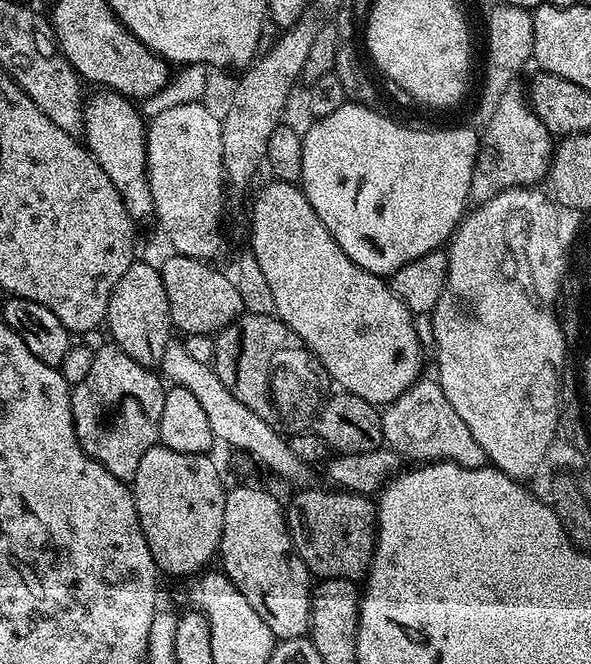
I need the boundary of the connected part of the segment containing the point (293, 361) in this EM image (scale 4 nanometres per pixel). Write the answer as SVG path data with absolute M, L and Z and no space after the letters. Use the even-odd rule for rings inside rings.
M250 312L242 314L221 332L215 333L216 349L212 355L212 364L218 378L222 386L226 386L226 390L230 390L230 394L242 402L242 406L250 406L250 410L254 410L254 414L258 414L258 418L262 418L262 422L269 424L275 432L295 434L309 431L330 392L328 371L320 359L304 345L302 338L290 330L290 326L286 326L275 315L263 316L260 312Z

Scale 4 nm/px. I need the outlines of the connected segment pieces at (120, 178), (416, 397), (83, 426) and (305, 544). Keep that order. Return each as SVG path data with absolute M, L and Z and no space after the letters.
M96 90L87 97L84 106L83 143L93 158L106 170L106 178L114 182L122 202L133 221L140 222L151 217L155 210L148 177L145 132L146 120L133 101L116 92Z
M435 379L416 381L394 402L383 407L381 417L383 441L405 459L410 458L412 462L454 461L467 469L480 468L487 463L485 451L474 441L466 422L455 413Z
M112 342L101 344L94 351L94 362L86 379L71 389L72 424L76 428L76 437L84 453L106 466L106 470L110 470L110 474L114 474L119 480L131 481L138 470L138 462L142 462L142 454L157 447L165 391L165 381L151 367L140 365Z
M308 486L286 504L288 533L292 548L302 558L309 573L320 580L342 578L360 582L368 575L372 552L376 549L376 525L367 495L337 490L335 487Z

